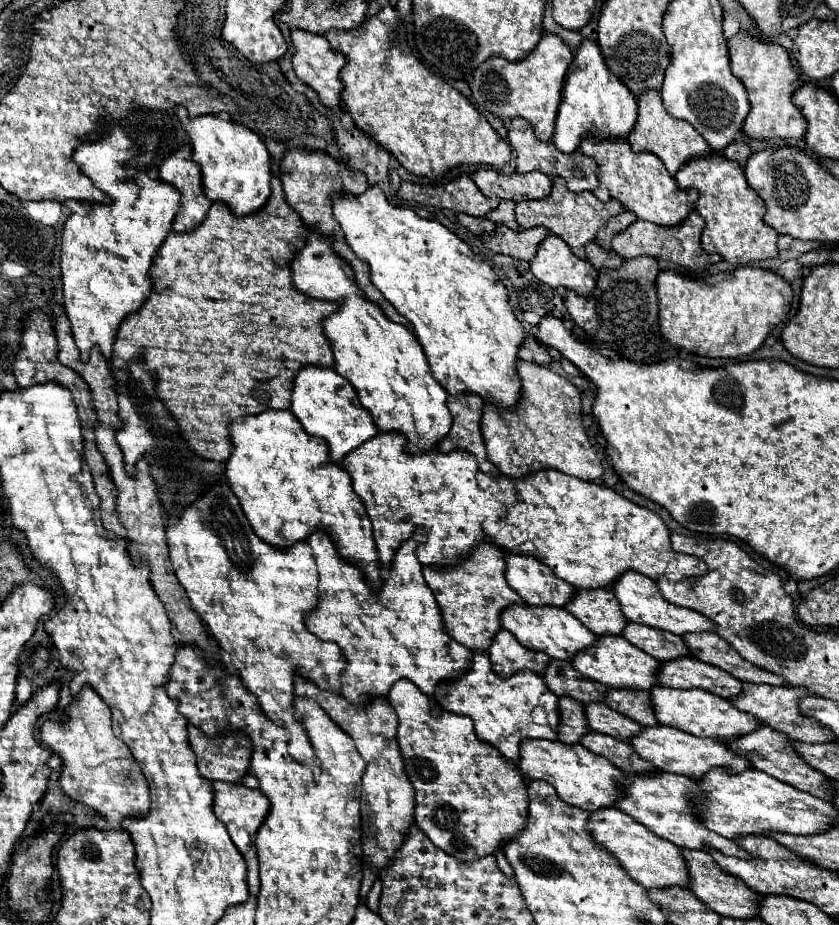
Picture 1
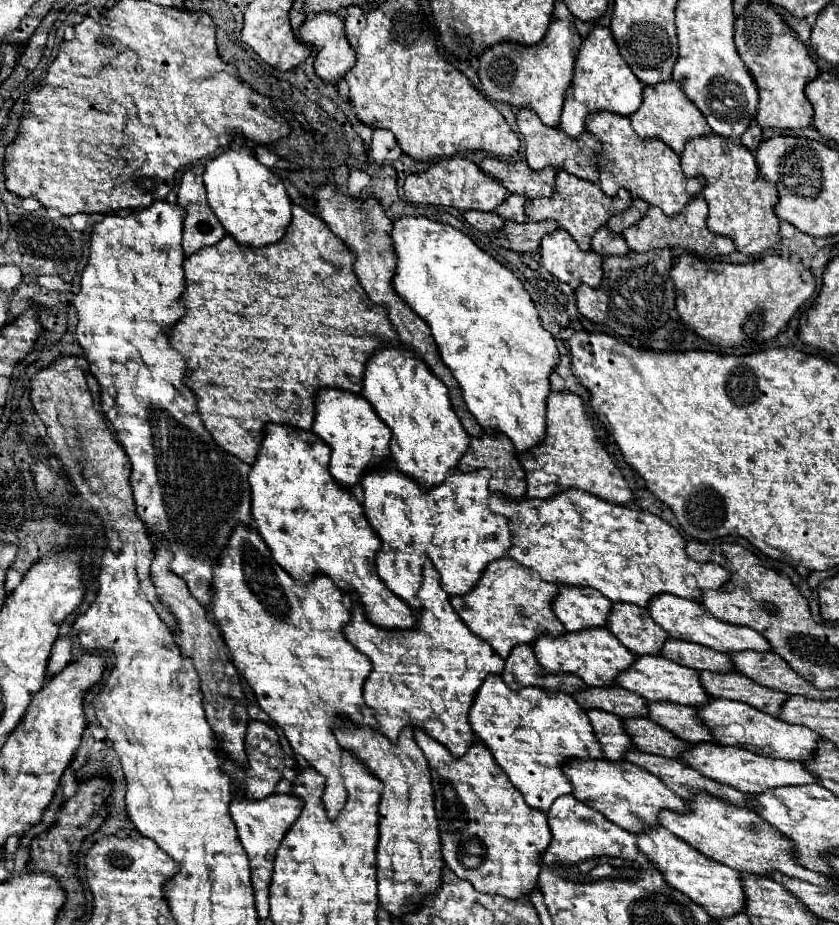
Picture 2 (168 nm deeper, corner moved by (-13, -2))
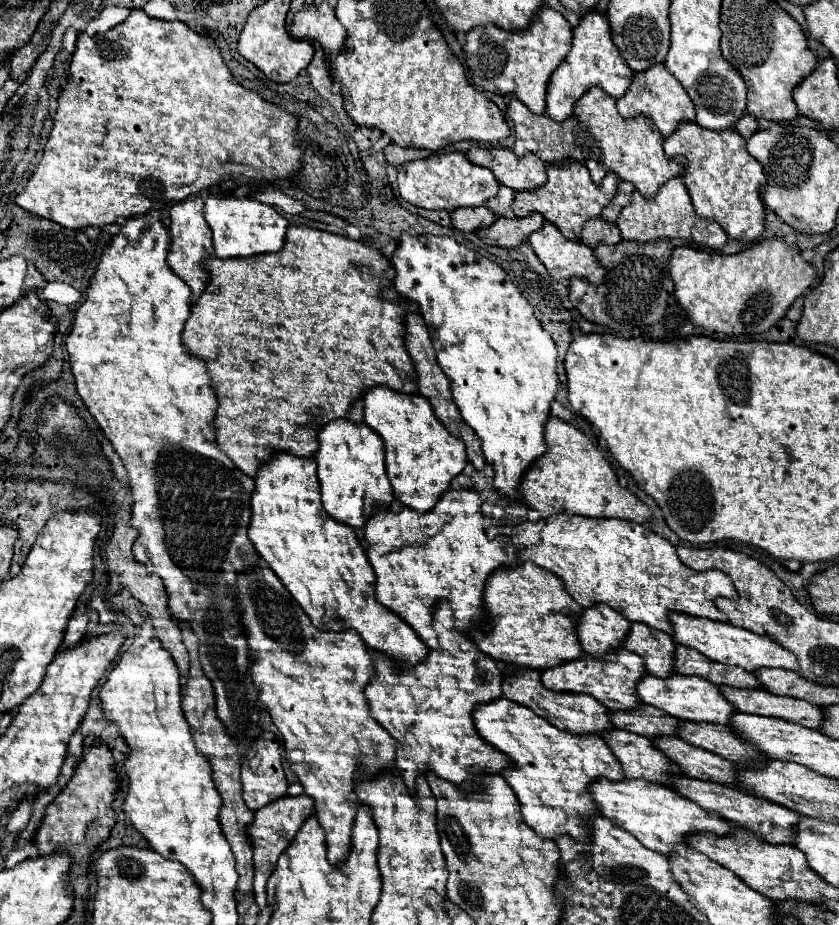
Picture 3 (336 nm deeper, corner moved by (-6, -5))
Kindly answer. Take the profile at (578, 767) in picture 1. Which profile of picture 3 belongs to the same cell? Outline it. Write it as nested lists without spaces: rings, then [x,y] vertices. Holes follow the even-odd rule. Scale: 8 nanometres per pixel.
[[[599,778],[587,786],[587,792],[597,804],[601,816],[609,818],[615,826],[633,834],[645,848],[661,854],[671,854],[677,844],[683,844],[683,838],[695,830],[705,830],[713,834],[727,834],[731,830],[731,824],[721,816],[705,812],[695,802],[679,796],[671,788],[657,782],[647,782],[643,778],[619,782]]]

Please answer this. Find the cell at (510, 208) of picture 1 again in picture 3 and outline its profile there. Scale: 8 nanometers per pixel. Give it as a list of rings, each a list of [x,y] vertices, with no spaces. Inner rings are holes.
[[[499,186],[499,196],[491,198],[485,206],[499,218],[499,216],[505,216],[505,218],[513,218],[513,198],[515,198],[515,192],[507,186]]]

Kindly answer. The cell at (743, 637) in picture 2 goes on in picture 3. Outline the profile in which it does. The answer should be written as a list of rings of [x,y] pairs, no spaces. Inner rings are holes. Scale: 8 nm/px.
[[[671,612],[669,622],[671,622],[671,628],[673,628],[673,642],[675,644],[695,648],[703,656],[707,656],[715,662],[739,666],[739,668],[745,668],[749,672],[753,672],[761,666],[787,668],[787,670],[799,672],[799,664],[797,664],[795,654],[791,654],[789,650],[785,650],[783,646],[779,646],[771,638],[763,638],[759,634],[753,634],[745,628],[731,626],[727,622],[713,622],[713,620],[707,620],[707,618],[695,618],[695,616],[687,616],[687,614],[681,614],[681,612]]]

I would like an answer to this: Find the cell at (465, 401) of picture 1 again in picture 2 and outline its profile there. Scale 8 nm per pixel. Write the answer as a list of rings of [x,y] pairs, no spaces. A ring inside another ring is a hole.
[[[482,435],[470,437],[470,447],[458,463],[460,473],[476,469],[490,469],[494,475],[492,493],[502,493],[508,499],[526,497],[524,471],[516,459],[514,445],[504,435]]]

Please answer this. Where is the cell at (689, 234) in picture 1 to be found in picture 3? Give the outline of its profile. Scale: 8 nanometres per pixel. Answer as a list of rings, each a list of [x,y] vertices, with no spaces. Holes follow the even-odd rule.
[[[673,178],[667,184],[663,184],[663,188],[651,200],[643,198],[639,192],[633,192],[633,200],[619,214],[617,226],[621,230],[623,240],[641,242],[641,244],[647,244],[659,238],[667,238],[667,240],[681,238],[693,244],[695,248],[707,248],[707,250],[721,250],[727,244],[727,234],[719,228],[719,224],[703,220],[695,214],[689,192],[683,184],[683,178]]]

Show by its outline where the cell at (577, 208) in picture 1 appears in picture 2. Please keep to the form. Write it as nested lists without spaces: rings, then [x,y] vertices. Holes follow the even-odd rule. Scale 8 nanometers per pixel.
[[[558,171],[554,195],[552,197],[528,199],[524,209],[526,209],[526,217],[530,221],[546,221],[546,219],[558,221],[558,225],[572,235],[572,239],[578,243],[578,247],[582,251],[590,251],[590,239],[596,233],[596,229],[606,225],[606,221],[614,213],[624,211],[630,205],[630,201],[632,201],[632,197],[630,197],[630,193],[626,189],[618,191],[618,195],[614,195],[614,197],[606,197],[606,193],[602,193],[602,189],[596,183],[574,177],[574,175],[566,173],[566,171]]]

